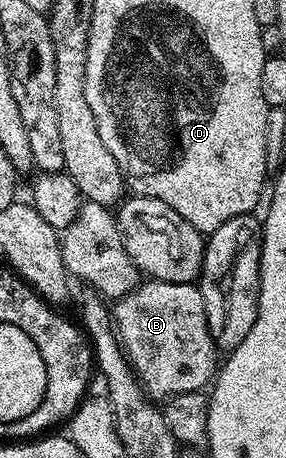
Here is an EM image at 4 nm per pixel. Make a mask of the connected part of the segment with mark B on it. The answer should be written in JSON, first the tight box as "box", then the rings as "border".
{"box":[112,279,218,403],"border":[[[155,279],[145,280],[143,283],[136,286],[134,291],[130,291],[126,296],[119,298],[115,302],[112,309],[112,319],[116,326],[116,336],[120,339],[120,346],[124,348],[124,353],[128,356],[128,361],[132,364],[132,369],[136,373],[136,378],[139,379],[140,384],[144,386],[145,394],[151,400],[157,403],[167,402],[169,397],[177,397],[180,393],[199,393],[213,380],[214,374],[218,369],[218,350],[215,341],[212,340],[212,332],[208,326],[208,319],[206,317],[206,303],[202,299],[199,288],[195,284],[189,283],[183,285],[182,283],[166,283],[165,281],[158,281]]]}

